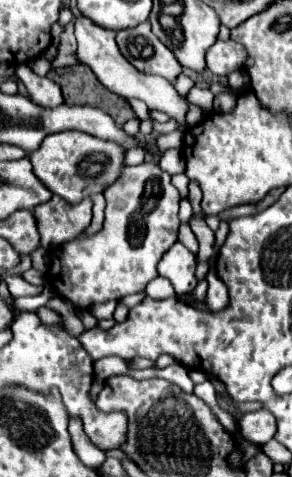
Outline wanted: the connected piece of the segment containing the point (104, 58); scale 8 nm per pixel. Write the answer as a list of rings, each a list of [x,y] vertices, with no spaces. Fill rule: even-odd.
[[[78,16],[76,18],[76,40],[78,40],[78,50],[76,50],[76,58],[78,62],[86,64],[92,68],[92,72],[96,74],[96,78],[114,94],[122,96],[122,98],[138,98],[142,102],[148,104],[150,110],[160,110],[160,112],[166,112],[168,116],[174,116],[178,118],[182,124],[184,122],[184,114],[188,110],[188,100],[180,98],[178,92],[174,90],[174,86],[164,80],[162,76],[152,76],[152,74],[144,74],[144,72],[138,72],[118,50],[116,42],[114,42],[114,36],[116,32],[114,30],[106,30],[98,24],[94,24],[92,20],[84,18],[84,16]]]

